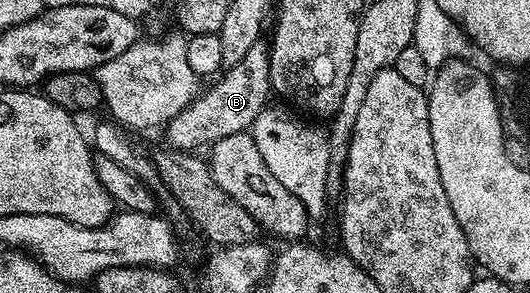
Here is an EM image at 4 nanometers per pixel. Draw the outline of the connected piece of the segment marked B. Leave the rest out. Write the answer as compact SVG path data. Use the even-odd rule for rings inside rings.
M258 42L243 54L243 58L235 66L225 68L216 77L209 89L202 91L189 105L169 123L164 125L164 143L178 152L193 152L200 144L212 146L228 135L248 133L253 127L255 118L270 103L269 86L269 49Z

